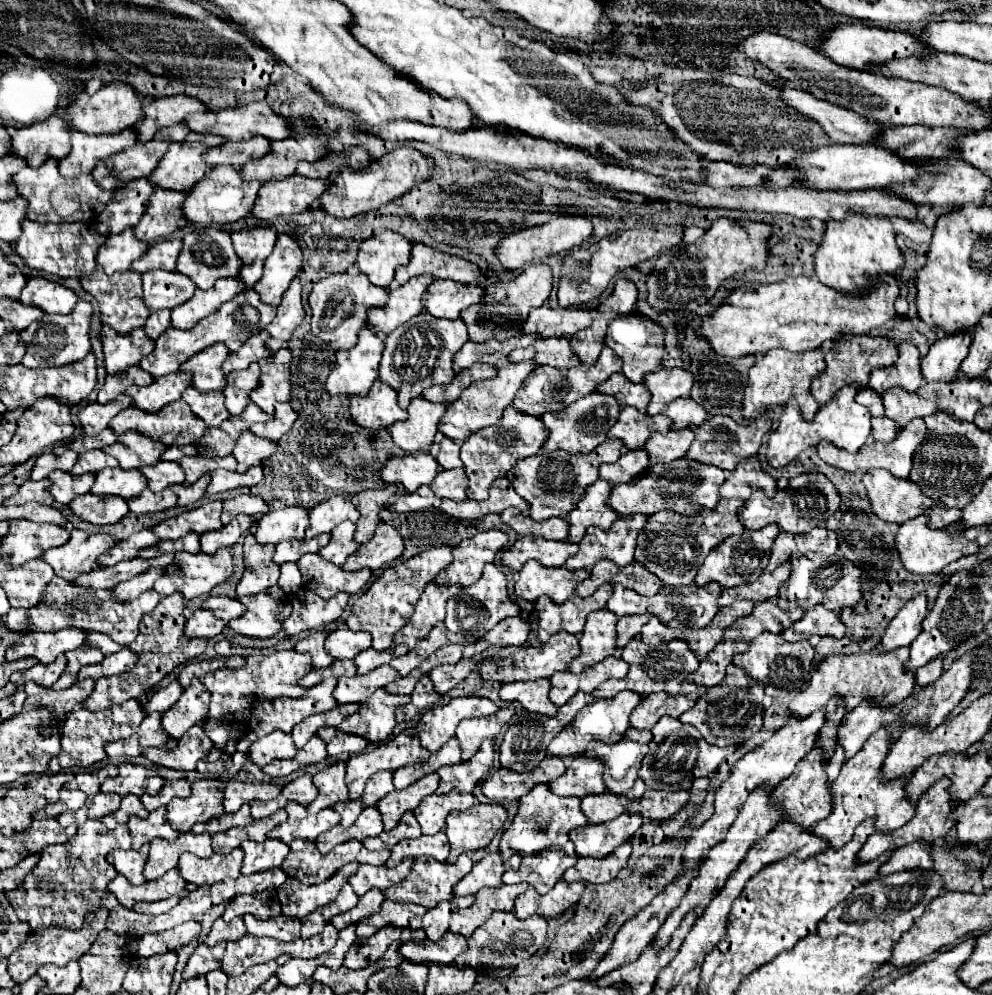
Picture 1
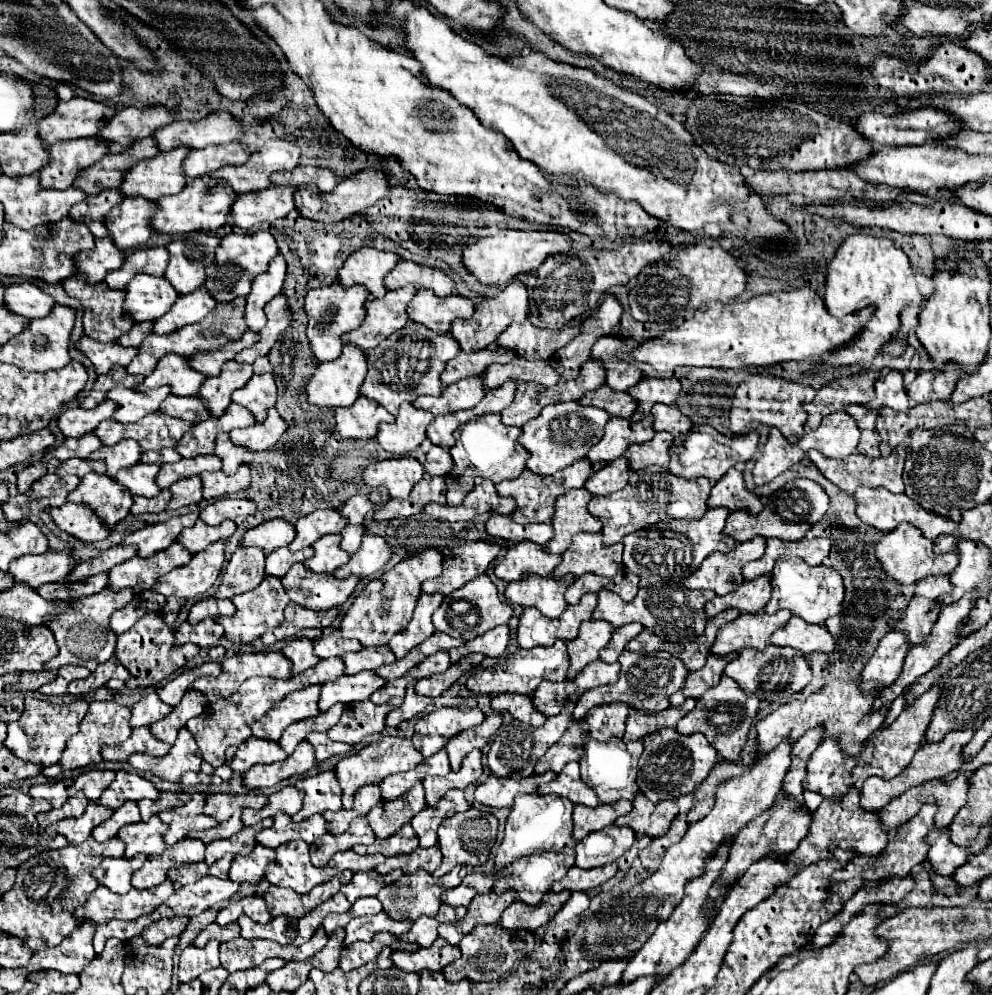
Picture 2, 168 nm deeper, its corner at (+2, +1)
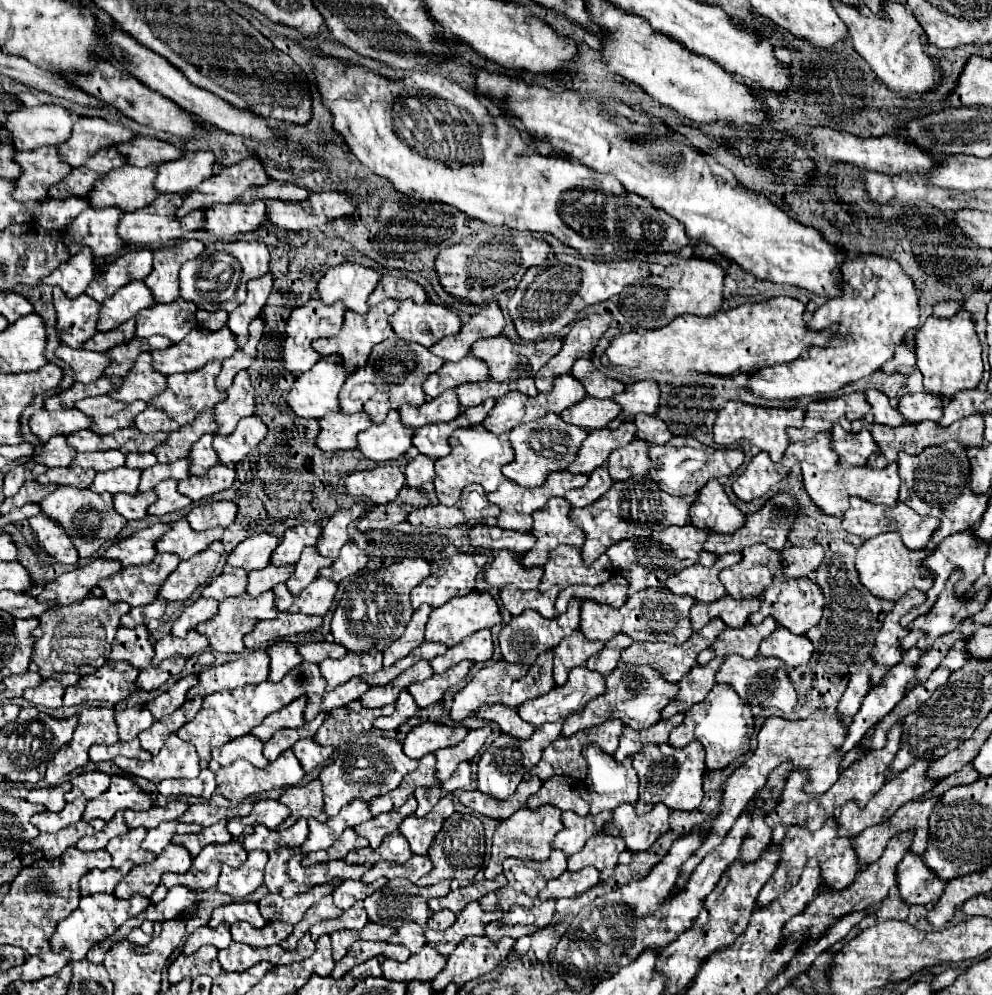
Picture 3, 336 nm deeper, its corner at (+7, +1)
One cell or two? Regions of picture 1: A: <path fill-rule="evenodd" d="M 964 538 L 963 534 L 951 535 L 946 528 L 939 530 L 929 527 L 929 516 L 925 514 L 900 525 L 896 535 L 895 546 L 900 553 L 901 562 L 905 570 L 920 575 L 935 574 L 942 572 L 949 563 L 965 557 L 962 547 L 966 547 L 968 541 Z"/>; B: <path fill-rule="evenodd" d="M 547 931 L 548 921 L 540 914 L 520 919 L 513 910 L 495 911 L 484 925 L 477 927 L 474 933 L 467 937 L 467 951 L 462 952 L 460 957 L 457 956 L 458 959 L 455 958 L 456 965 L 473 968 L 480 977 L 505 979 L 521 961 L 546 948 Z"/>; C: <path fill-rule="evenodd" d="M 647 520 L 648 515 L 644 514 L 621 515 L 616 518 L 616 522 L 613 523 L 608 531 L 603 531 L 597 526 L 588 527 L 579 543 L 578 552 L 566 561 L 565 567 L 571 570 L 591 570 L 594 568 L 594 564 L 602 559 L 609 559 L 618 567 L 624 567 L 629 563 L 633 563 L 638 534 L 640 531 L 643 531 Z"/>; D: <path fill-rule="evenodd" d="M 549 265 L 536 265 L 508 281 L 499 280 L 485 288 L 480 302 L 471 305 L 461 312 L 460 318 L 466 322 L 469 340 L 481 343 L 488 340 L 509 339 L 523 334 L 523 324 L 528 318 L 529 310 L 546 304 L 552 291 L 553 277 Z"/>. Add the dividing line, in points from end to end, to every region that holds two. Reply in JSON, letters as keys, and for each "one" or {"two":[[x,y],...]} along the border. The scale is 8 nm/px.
{"A":"one","B":"one","C":"one","D":"one"}

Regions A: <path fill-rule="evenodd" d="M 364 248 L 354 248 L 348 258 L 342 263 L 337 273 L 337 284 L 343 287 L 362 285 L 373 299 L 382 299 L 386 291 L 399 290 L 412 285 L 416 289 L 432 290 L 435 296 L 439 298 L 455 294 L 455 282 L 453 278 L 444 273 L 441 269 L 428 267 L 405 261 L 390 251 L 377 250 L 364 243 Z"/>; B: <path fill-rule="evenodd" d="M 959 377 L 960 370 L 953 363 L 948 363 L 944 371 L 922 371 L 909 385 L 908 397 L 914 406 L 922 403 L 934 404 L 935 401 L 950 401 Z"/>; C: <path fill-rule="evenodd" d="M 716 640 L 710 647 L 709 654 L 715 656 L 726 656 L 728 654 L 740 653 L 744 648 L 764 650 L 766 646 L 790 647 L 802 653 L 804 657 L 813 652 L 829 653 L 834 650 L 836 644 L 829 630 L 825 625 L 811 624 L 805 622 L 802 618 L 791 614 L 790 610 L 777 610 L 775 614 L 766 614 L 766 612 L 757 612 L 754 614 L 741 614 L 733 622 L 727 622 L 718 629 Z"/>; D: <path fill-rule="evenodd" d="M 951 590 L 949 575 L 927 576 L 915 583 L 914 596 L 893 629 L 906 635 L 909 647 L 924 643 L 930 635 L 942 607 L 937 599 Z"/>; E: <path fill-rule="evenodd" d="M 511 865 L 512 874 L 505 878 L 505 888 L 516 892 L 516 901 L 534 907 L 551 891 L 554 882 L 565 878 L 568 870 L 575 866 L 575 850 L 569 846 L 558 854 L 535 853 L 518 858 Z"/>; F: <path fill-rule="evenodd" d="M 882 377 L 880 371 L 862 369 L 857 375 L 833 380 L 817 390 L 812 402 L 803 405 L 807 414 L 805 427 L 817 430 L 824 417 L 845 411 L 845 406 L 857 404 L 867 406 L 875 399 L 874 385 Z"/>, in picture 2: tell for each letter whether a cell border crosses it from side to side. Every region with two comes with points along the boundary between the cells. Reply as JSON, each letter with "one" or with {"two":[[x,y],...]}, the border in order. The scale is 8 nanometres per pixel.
{"A":{"two":[[401,260],[383,278],[383,286],[387,290]]},"B":"one","C":{"two":[[793,615],[771,634],[768,640],[769,643]]},"D":"one","E":"one","F":"one"}

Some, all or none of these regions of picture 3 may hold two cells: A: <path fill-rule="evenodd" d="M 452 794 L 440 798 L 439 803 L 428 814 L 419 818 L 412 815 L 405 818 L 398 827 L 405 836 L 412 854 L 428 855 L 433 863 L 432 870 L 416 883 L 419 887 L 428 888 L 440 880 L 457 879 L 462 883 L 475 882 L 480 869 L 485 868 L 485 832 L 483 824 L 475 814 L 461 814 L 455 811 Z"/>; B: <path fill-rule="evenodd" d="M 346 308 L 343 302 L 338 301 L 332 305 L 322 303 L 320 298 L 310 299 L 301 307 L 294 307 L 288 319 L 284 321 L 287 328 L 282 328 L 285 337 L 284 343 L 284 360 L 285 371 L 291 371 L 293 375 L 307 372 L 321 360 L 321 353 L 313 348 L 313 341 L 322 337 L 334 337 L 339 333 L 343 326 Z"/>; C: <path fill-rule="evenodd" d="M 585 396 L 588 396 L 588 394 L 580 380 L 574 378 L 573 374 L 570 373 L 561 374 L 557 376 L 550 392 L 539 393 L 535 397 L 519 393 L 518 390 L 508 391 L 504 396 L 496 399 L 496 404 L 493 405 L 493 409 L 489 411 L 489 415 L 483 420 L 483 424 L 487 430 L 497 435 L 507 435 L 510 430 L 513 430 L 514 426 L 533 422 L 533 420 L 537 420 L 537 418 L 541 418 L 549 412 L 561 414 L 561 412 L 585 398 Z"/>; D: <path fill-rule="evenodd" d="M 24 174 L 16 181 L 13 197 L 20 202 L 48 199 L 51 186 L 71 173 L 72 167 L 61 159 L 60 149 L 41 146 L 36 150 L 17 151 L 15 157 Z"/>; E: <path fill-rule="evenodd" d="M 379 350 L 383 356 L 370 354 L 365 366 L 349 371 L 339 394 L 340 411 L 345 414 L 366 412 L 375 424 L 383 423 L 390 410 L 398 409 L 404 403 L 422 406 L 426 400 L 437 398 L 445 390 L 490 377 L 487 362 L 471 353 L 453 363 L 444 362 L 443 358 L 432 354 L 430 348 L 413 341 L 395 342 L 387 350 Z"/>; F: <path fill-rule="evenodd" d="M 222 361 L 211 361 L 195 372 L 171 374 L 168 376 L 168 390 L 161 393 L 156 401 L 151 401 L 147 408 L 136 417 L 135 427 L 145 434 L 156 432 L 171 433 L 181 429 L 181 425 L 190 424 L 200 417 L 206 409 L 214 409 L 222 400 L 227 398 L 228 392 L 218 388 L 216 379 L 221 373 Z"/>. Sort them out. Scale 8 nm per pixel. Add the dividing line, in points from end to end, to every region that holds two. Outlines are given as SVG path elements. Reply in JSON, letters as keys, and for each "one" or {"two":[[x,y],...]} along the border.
{"A":{"two":[[455,812],[437,831],[428,847],[428,854]]},"B":"one","C":"one","D":"one","E":{"two":[[444,362],[422,384],[422,389],[428,398]]},"F":{"two":[[149,404],[158,406],[180,425]]}}

